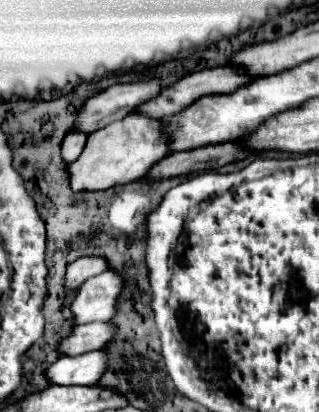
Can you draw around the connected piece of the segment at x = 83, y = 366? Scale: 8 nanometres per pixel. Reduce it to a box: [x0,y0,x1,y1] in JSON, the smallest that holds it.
[47,350,107,386]

